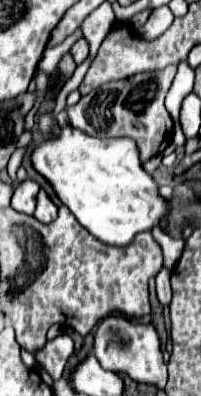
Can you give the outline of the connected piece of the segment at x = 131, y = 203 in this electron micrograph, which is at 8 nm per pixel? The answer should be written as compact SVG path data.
M66 125L58 131L58 135L52 135L50 139L38 143L30 153L30 161L34 171L40 173L52 185L58 199L72 211L76 221L96 239L108 245L128 245L134 235L150 231L168 213L168 201L158 195L152 175L142 169L138 147L130 139L98 139L82 133L80 129L74 129L72 125Z

